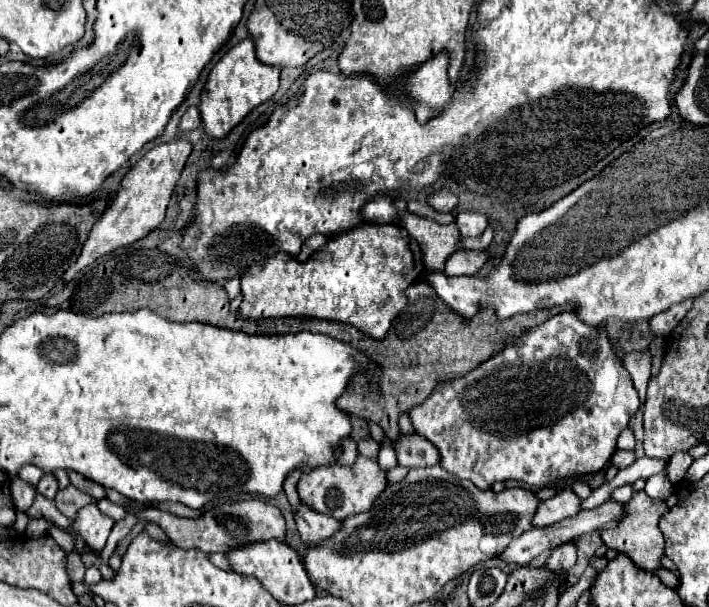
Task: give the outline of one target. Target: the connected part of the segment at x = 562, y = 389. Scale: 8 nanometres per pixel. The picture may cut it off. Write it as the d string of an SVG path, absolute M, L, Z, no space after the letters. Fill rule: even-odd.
M563 312L557 314L553 318L549 318L545 324L531 328L527 334L523 334L519 340L515 340L513 344L509 344L507 348L503 348L497 356L489 358L487 362L483 362L479 368L475 368L473 372L469 372L463 378L457 378L449 384L441 384L435 388L433 396L429 396L423 404L415 406L409 412L409 418L415 426L415 430L425 436L441 454L441 466L451 472L457 478L467 478L471 480L475 486L479 488L491 488L493 482L503 482L503 480L517 480L517 482L525 482L531 488L543 488L543 486L551 486L557 482L565 482L569 478L579 478L583 474L591 474L601 470L603 466L609 464L613 450L617 450L617 438L619 434L627 428L631 416L635 416L635 412L639 410L641 400L637 396L637 390L633 388L631 376L629 372L621 366L619 358L615 356L613 348L609 346L609 340L605 336L605 332L589 328L585 322L581 322L573 312Z

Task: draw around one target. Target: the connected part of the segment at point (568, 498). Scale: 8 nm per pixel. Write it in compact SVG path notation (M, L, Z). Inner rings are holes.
M565 488L555 498L545 500L545 504L539 506L533 522L537 526L549 526L569 516L577 516L577 512L581 512L581 498L571 488Z

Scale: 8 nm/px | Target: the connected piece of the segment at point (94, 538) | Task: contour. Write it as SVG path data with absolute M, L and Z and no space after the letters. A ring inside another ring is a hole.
M93 502L89 506L85 506L83 510L79 510L73 526L69 530L63 530L63 532L81 536L93 550L101 552L105 542L107 542L107 536L109 536L113 524L115 524L115 520L111 520L105 514L101 514L97 504Z

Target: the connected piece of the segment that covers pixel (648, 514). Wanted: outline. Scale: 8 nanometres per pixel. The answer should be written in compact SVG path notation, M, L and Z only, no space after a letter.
M639 490L625 504L625 520L619 520L615 528L601 530L601 540L607 548L611 548L615 552L625 552L639 568L653 572L655 568L659 568L657 560L661 560L661 556L663 556L663 534L659 530L657 522L665 512L667 512L665 502L651 500L643 490Z

